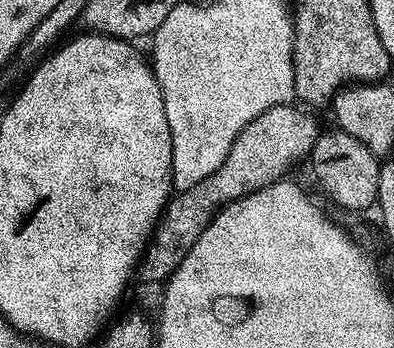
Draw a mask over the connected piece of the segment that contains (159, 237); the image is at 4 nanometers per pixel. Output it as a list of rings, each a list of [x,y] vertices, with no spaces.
[[[283,104],[266,110],[266,114],[258,114],[258,118],[254,118],[254,122],[250,122],[250,126],[246,126],[235,139],[226,162],[213,176],[169,199],[138,261],[138,280],[140,276],[144,284],[163,285],[174,274],[174,270],[178,270],[182,258],[190,254],[190,246],[198,242],[202,230],[206,230],[219,209],[246,194],[269,188],[277,180],[285,179],[289,175],[288,171],[303,156],[304,159],[311,157],[317,135],[315,118],[299,112],[296,106]]]

